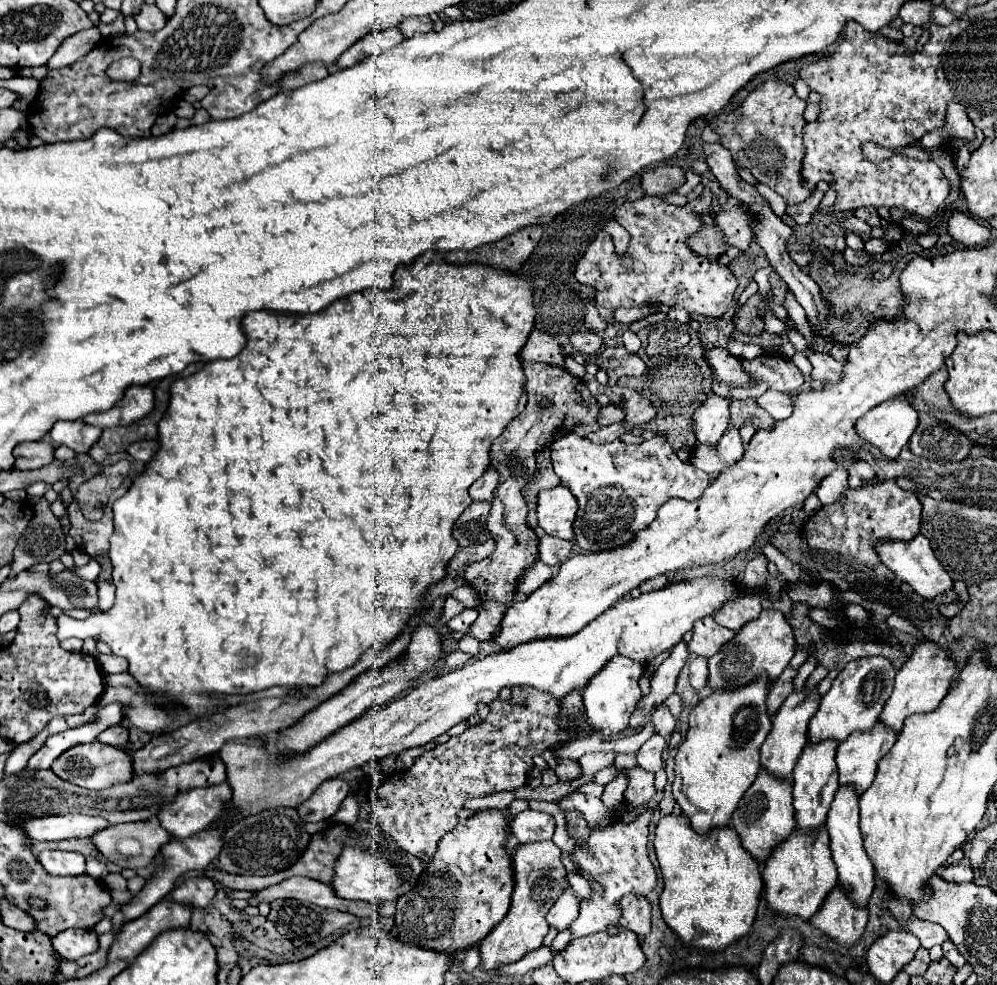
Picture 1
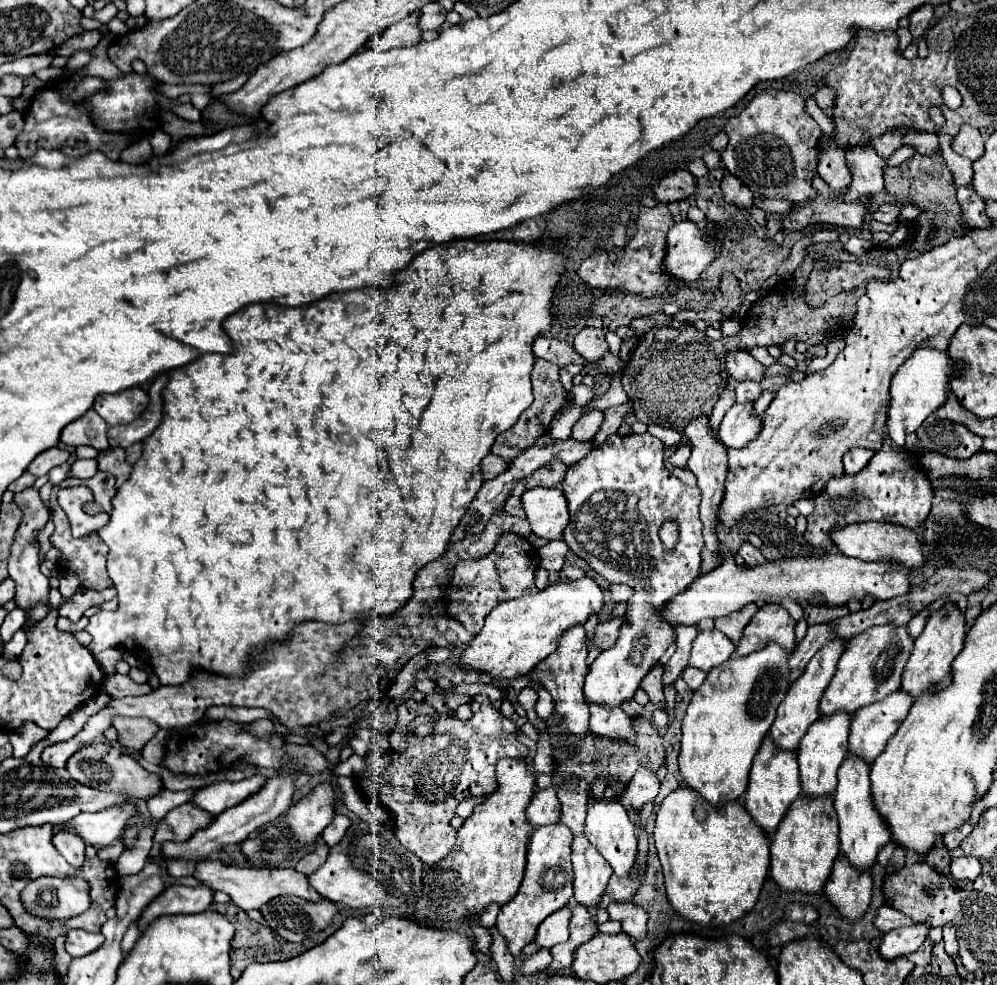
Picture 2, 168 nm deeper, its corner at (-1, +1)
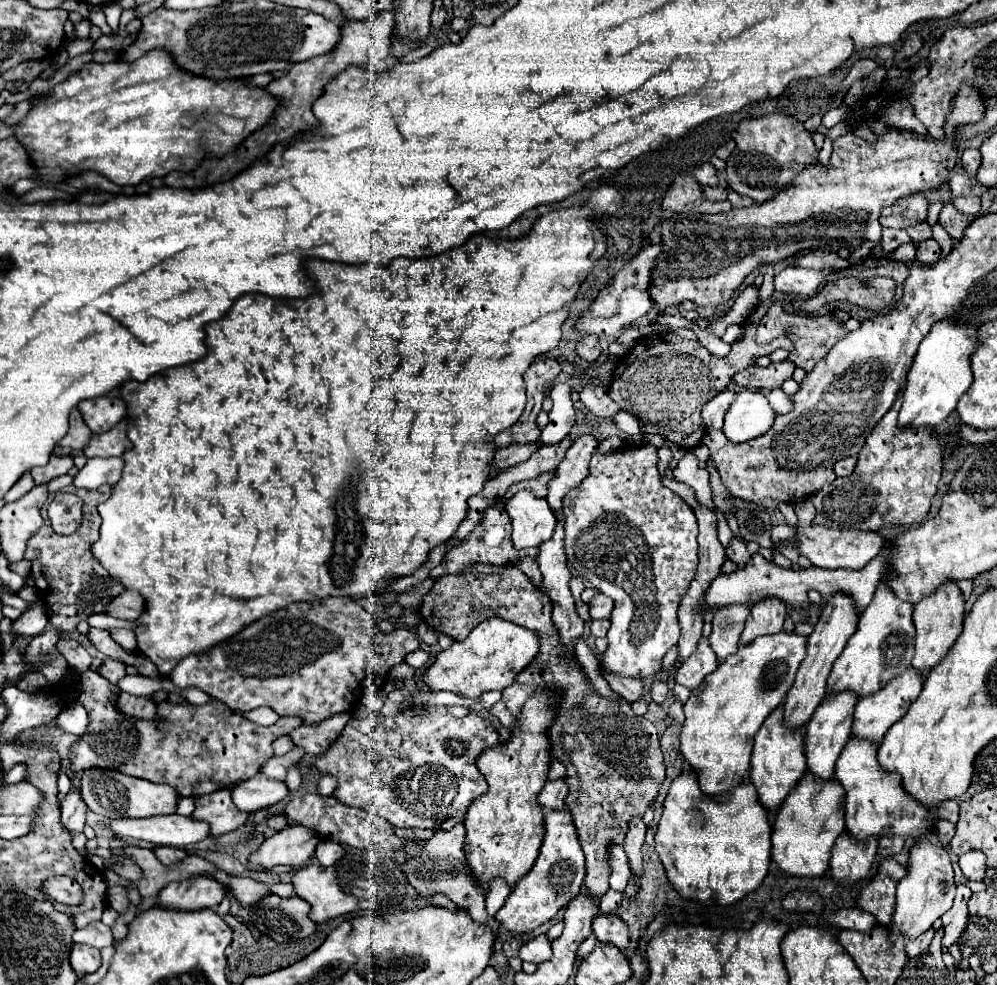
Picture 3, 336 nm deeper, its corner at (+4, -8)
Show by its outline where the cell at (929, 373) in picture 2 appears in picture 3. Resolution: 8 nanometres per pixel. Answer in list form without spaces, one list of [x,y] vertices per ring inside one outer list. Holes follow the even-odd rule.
[[[940,321],[940,325],[932,325],[932,333],[924,337],[918,347],[918,353],[912,361],[912,367],[906,377],[906,385],[902,389],[902,409],[898,417],[900,427],[938,427],[958,405],[958,399],[972,385],[970,371],[970,355],[976,349],[976,329],[960,329],[960,325],[948,325],[948,321]]]

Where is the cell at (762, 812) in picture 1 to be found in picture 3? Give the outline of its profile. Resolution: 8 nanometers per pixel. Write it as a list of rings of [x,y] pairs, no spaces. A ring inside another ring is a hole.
[[[780,709],[770,713],[768,721],[760,727],[754,739],[754,751],[752,751],[752,761],[750,761],[750,781],[758,793],[760,805],[772,813],[776,811],[782,801],[788,797],[788,793],[796,787],[796,783],[804,777],[806,765],[804,765],[804,731],[800,733],[784,733],[784,727],[780,725]]]

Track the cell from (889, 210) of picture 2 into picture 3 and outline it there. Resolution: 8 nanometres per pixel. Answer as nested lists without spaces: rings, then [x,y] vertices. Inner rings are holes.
[[[916,193],[898,199],[890,207],[884,207],[880,215],[880,225],[892,229],[906,229],[910,225],[916,225],[916,221],[924,221],[926,215],[928,215],[928,201],[926,197]]]

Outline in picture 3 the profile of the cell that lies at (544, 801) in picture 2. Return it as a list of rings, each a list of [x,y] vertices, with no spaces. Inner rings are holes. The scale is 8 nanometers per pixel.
[[[564,779],[558,781],[548,781],[544,789],[538,795],[538,805],[548,813],[548,811],[562,811],[564,809],[564,793],[566,785]]]

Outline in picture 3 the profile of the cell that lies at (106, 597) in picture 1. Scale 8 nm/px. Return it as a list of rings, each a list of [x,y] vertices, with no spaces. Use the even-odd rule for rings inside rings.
[[[109,629],[112,638],[124,649],[135,650],[137,648],[135,633],[128,629]]]

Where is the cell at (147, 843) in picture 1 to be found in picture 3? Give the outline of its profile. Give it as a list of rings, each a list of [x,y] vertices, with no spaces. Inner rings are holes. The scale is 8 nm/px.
[[[220,789],[216,793],[196,797],[196,809],[190,817],[196,821],[206,821],[210,825],[210,837],[220,837],[242,827],[248,813],[236,813],[236,809],[232,809],[230,791]]]

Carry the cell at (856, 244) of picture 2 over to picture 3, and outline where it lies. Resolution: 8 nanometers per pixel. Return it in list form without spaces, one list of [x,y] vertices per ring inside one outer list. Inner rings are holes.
[[[786,267],[774,277],[774,289],[784,295],[800,295],[810,297],[816,293],[816,289],[822,285],[822,281],[830,275],[830,269],[814,271],[814,269],[802,269],[802,267]]]

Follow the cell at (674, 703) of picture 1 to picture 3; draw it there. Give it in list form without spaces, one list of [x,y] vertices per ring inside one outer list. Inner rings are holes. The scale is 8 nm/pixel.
[[[656,681],[656,683],[652,685],[652,689],[650,689],[652,701],[658,703],[658,705],[666,701],[666,693],[668,693],[668,687],[666,687],[666,683],[660,683],[660,681]]]

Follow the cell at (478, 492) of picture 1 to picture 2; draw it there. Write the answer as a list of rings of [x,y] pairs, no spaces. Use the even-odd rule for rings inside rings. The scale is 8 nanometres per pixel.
[[[487,454],[485,460],[481,462],[483,480],[493,480],[493,478],[497,478],[501,472],[505,472],[507,468],[509,468],[509,464],[505,464],[505,460],[501,460],[501,456]]]

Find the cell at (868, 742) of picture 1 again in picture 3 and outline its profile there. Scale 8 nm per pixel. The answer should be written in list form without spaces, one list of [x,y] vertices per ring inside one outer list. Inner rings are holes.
[[[906,669],[900,677],[896,677],[896,681],[888,683],[884,689],[880,689],[880,693],[874,693],[872,697],[862,697],[856,707],[854,707],[854,723],[852,723],[852,735],[872,741],[872,743],[880,743],[886,735],[886,731],[902,719],[902,715],[908,711],[908,707],[912,705],[912,701],[920,695],[922,691],[922,675],[916,669]]]

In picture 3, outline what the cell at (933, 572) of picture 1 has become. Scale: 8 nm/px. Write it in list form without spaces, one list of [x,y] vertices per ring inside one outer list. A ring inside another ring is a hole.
[[[802,501],[796,505],[796,515],[798,515],[798,525],[796,531],[800,533],[798,541],[798,551],[800,555],[808,557],[812,565],[824,567],[824,569],[862,569],[868,561],[876,557],[876,549],[882,549],[886,539],[876,533],[876,531],[856,531],[856,529],[828,529],[820,525],[812,525],[814,509],[808,501]]]

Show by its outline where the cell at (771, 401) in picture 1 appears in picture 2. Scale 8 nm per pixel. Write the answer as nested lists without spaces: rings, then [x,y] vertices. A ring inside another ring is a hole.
[[[745,380],[735,386],[735,402],[745,404],[745,402],[755,402],[761,396],[761,384]]]

